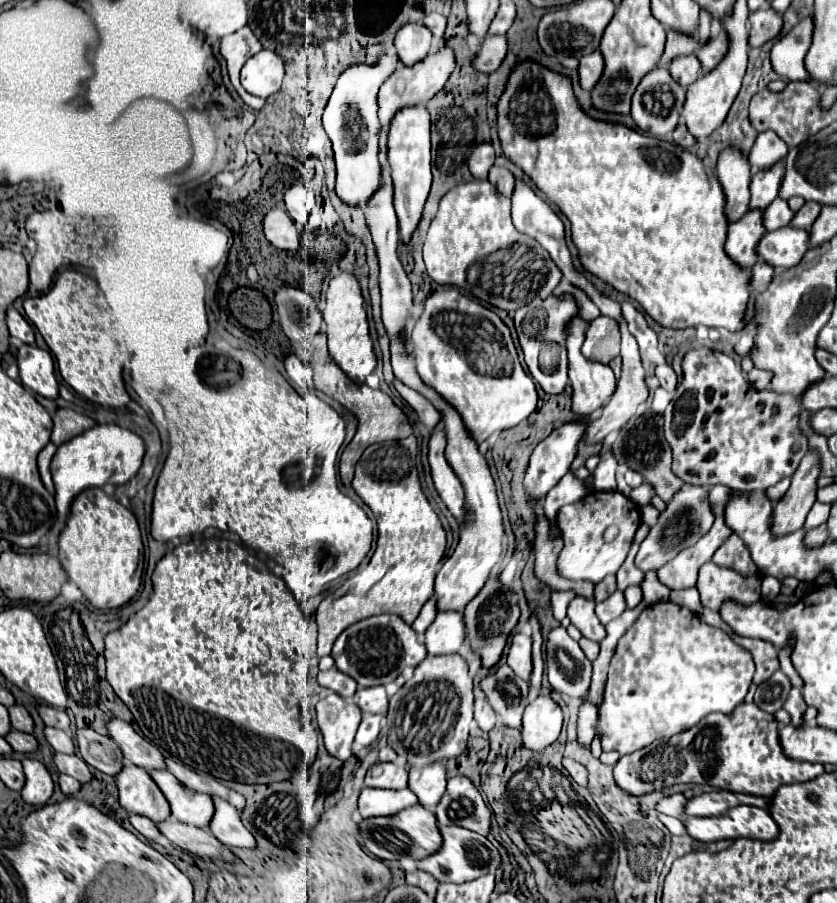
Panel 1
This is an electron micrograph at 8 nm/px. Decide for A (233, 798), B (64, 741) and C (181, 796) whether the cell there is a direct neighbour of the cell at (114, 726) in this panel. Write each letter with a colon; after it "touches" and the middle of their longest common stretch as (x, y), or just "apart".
A: touches (165, 763)
B: apart
C: touches (158, 769)

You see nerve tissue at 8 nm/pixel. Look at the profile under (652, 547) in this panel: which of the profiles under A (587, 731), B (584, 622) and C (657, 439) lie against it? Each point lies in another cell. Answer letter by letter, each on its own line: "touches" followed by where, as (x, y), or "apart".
A: apart
B: apart
C: touches (676, 493)

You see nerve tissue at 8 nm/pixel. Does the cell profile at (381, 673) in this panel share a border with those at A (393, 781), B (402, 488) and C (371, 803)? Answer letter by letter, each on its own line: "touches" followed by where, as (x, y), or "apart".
A: apart
B: touches (366, 618)
C: apart

